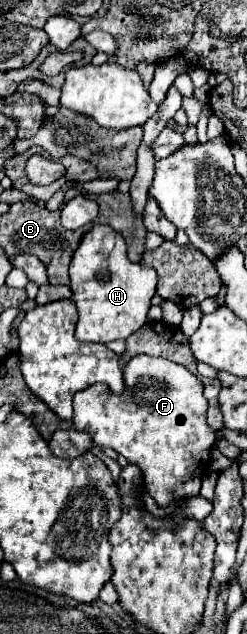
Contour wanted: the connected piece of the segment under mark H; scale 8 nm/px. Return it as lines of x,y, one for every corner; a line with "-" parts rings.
94,225
72,257
70,289
78,309
78,341
108,343
130,337
146,323
150,299
156,293
156,271
128,259
126,243
118,231
108,225

